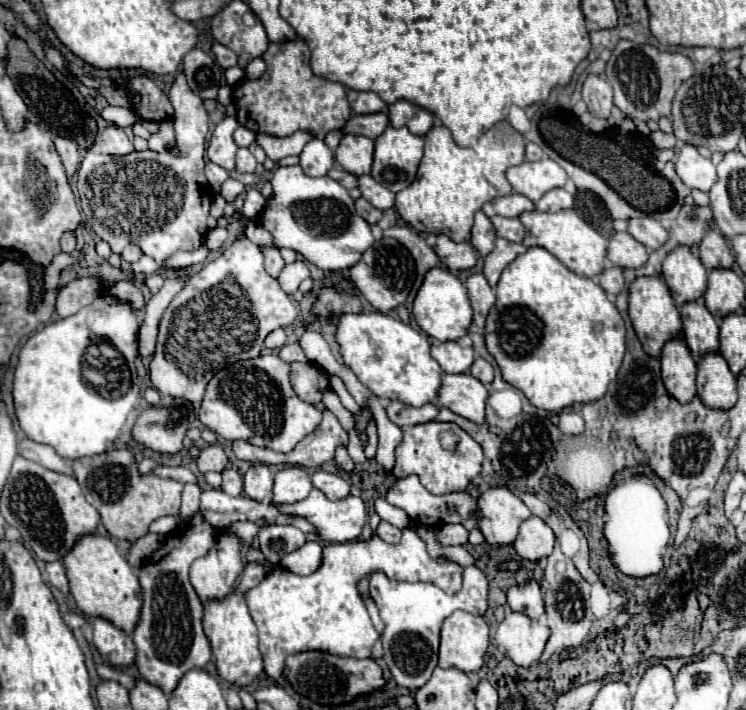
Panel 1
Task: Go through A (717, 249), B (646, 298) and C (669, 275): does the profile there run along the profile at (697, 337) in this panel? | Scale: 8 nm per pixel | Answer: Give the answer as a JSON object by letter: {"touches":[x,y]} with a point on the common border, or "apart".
{"A":"apart","B":{"touches":[681,320]},"C":{"touches":[690,301]}}

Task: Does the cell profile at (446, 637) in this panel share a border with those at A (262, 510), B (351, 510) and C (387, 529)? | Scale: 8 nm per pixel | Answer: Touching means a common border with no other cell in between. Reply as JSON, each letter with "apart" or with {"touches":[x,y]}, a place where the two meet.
{"A":"apart","B":"apart","C":"apart"}

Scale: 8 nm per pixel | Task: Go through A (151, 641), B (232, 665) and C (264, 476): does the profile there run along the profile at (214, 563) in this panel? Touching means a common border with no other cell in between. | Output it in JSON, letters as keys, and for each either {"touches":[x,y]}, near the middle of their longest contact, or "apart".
{"A":{"touches":[191,566]},"B":{"touches":[231,592]},"C":"apart"}

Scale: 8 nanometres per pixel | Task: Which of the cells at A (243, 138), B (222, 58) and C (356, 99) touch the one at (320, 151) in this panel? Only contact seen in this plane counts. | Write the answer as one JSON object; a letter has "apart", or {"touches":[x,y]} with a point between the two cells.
{"A":"apart","B":"apart","C":"apart"}

